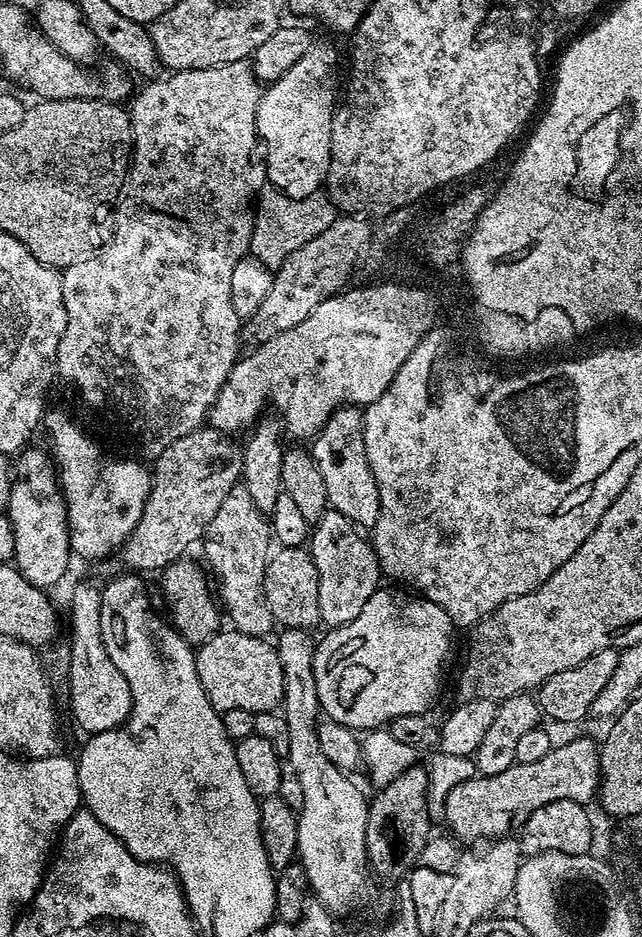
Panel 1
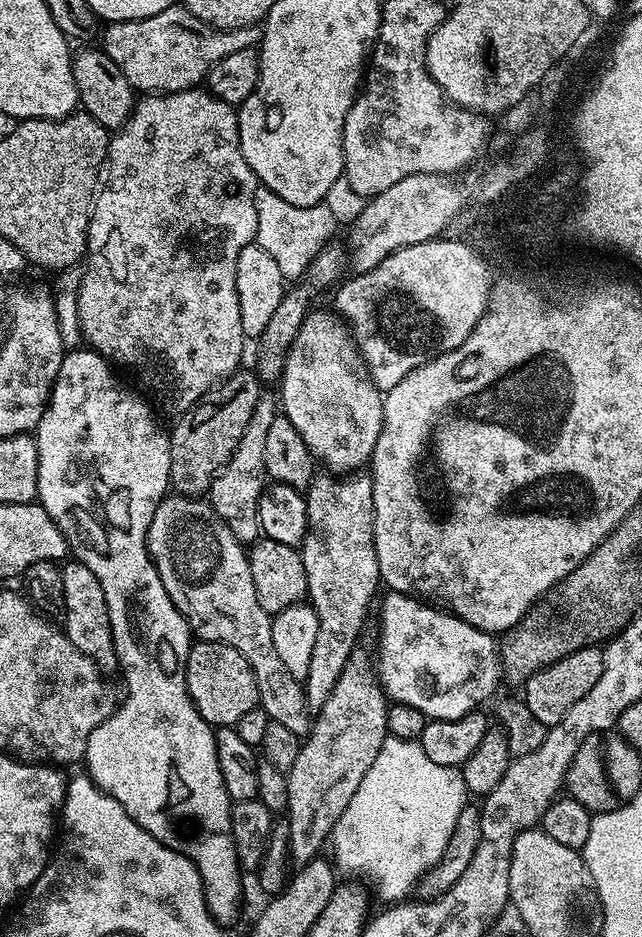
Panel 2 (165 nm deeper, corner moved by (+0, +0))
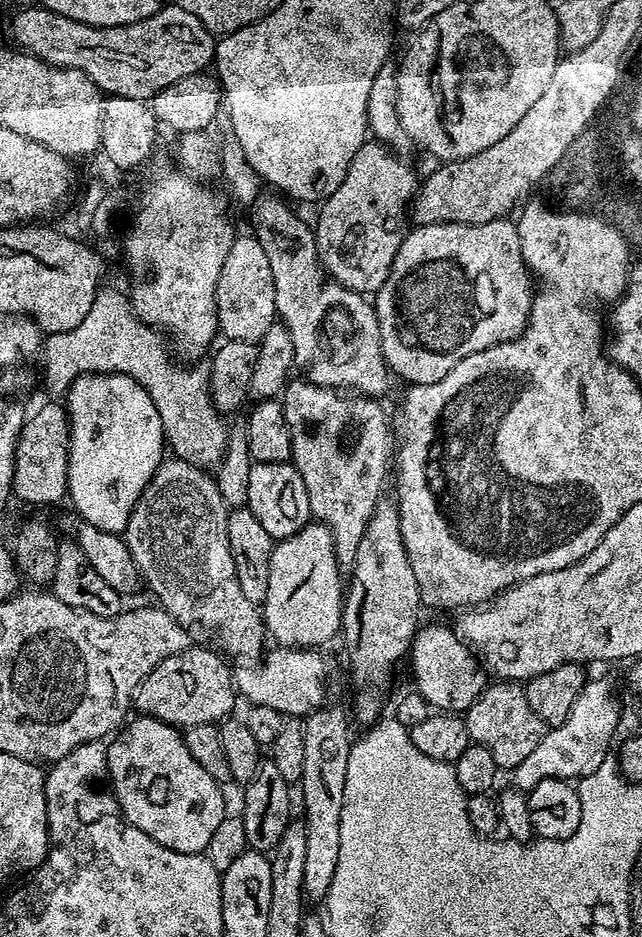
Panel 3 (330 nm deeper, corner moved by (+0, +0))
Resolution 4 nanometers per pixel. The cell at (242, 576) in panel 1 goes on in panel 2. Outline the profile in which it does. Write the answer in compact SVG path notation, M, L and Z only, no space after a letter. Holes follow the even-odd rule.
M268 394L261 395L250 414L248 425L236 449L232 451L232 457L217 472L206 493L206 499L218 514L218 518L222 518L222 522L226 522L230 534L234 534L234 538L238 538L240 543L245 546L251 545L262 536L258 522L258 502L266 487L262 453L266 446L266 430L277 415L277 397L275 395L268 396Z

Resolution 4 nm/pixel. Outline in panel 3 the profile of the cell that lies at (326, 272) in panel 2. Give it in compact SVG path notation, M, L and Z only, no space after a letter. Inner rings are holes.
M365 142L358 154L354 154L350 170L346 170L346 178L342 178L342 186L319 205L320 217L316 224L314 220L316 249L324 271L337 284L361 294L374 294L382 282L386 282L406 235L404 223L410 220L410 205L418 187L418 176L416 180L415 170L396 156L399 155L393 149L379 142Z

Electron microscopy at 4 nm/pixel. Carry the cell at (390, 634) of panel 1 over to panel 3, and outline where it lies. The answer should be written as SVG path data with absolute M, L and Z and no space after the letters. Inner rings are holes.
M444 626L419 629L412 639L408 660L412 662L417 692L438 710L467 711L488 684L487 673L471 645L453 629Z

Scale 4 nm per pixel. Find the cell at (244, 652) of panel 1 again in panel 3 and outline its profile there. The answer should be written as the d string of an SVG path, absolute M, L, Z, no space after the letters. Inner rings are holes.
M190 646L185 652L179 652L158 662L158 666L154 666L154 670L150 670L150 674L140 683L140 689L134 697L135 711L146 716L153 716L156 720L161 720L181 730L195 724L219 725L231 717L234 712L232 707L235 706L236 700L238 701L234 672L231 667L228 669L229 661L219 651L209 648Z

